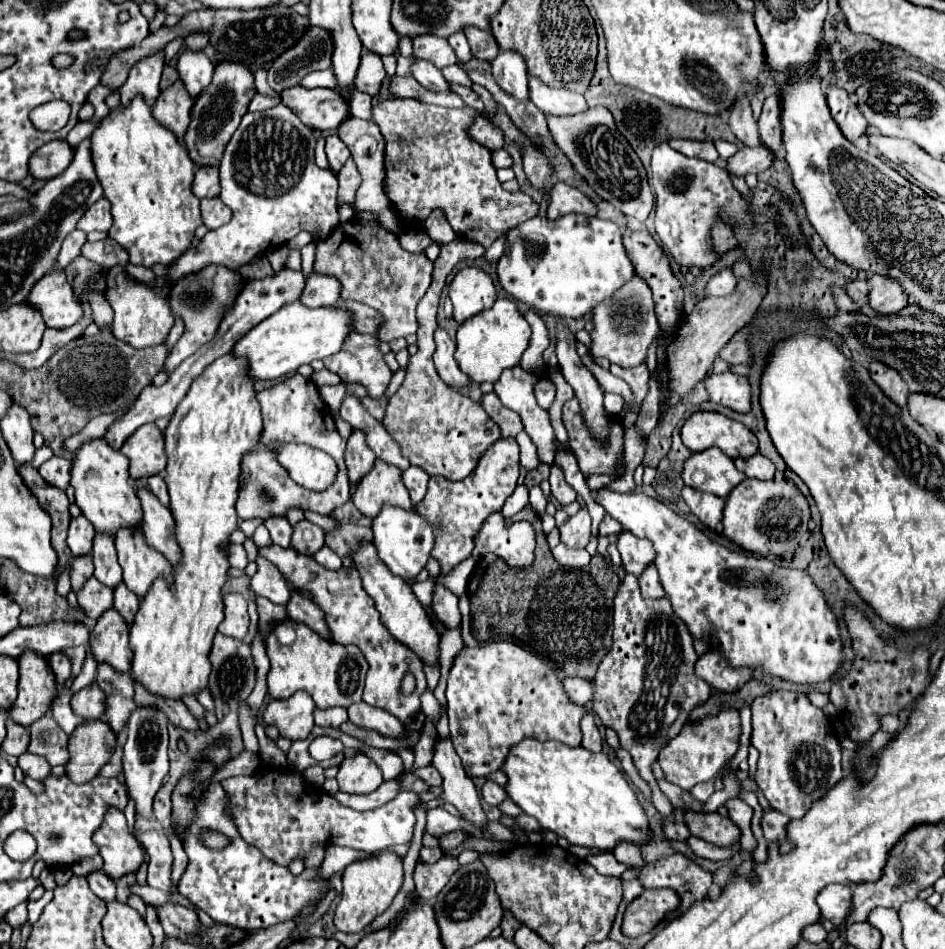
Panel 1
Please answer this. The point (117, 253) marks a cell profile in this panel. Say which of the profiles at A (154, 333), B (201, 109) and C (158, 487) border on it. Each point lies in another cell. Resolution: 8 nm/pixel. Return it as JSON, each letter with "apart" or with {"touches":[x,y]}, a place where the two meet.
{"A":{"touches":[115,266]},"B":"apart","C":"apart"}

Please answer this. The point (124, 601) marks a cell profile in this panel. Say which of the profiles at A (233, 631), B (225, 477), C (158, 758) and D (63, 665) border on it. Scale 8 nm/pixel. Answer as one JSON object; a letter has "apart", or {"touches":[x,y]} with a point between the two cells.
{"A":"apart","B":{"touches":[136,613]},"C":"apart","D":"apart"}

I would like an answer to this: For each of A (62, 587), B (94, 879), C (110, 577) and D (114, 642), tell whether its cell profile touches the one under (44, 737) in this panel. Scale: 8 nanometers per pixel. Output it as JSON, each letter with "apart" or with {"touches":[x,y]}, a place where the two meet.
{"A":"apart","B":"apart","C":"apart","D":"apart"}

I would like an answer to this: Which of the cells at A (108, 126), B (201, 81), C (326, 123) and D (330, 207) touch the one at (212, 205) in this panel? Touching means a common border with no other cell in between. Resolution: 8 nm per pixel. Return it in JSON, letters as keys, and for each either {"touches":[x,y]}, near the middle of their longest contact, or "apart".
{"A":{"touches":[200,212]},"B":"apart","C":"apart","D":{"touches":[230,210]}}

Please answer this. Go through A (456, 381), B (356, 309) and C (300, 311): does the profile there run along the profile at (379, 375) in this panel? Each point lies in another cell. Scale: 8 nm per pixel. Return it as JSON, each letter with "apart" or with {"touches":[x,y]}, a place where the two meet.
{"A":"apart","B":{"touches":[365,333]},"C":{"touches":[340,349]}}

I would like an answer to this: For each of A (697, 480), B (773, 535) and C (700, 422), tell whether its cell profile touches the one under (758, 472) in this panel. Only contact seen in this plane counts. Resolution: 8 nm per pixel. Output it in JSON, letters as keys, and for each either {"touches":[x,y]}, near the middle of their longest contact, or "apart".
{"A":{"touches":[738,469]},"B":{"touches":[758,478]},"C":{"touches":[746,457]}}

